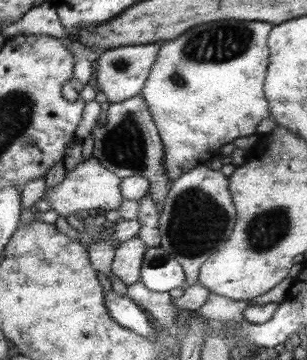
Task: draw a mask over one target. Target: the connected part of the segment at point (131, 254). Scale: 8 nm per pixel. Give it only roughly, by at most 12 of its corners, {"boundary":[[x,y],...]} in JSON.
{"boundary":[[138,236],[116,248],[111,270],[126,286],[140,280],[147,249]]}

